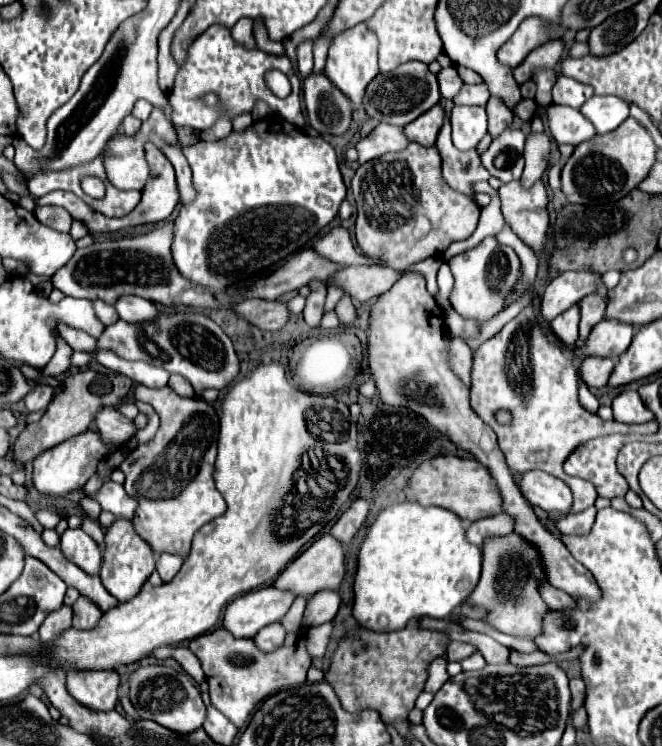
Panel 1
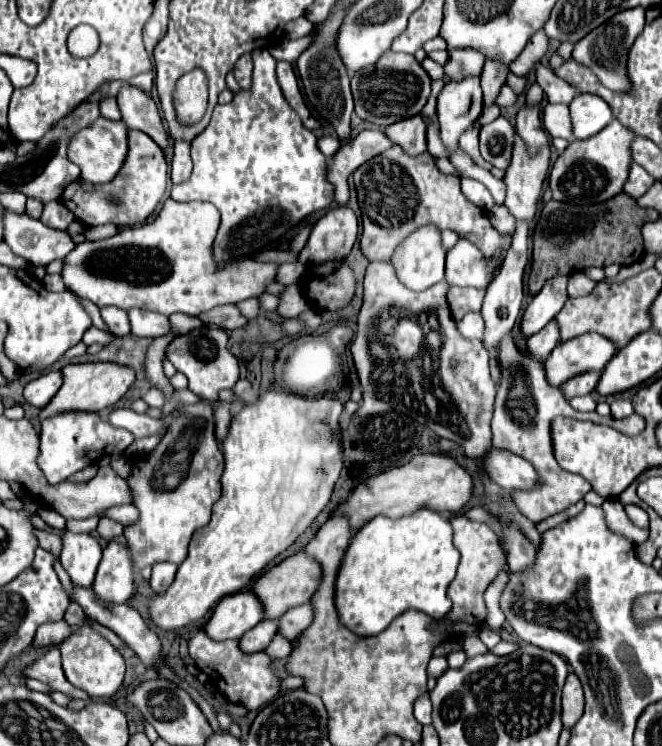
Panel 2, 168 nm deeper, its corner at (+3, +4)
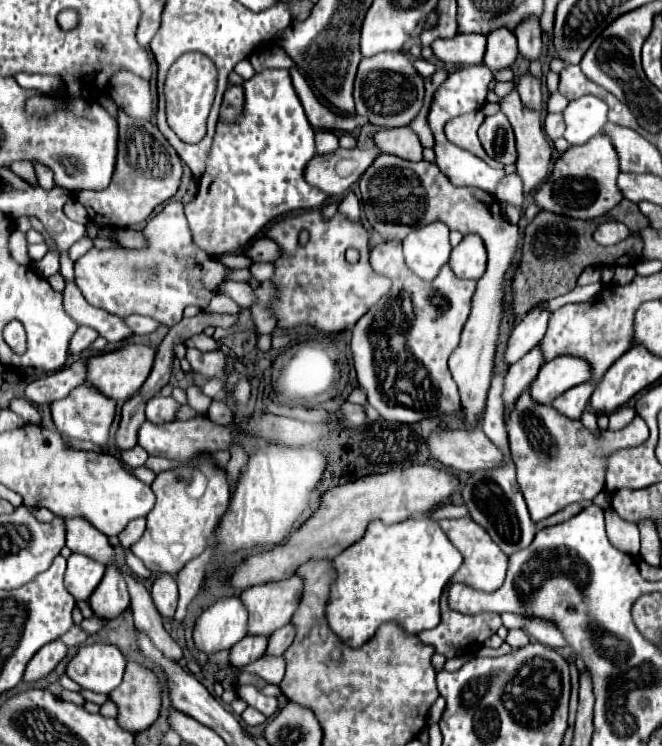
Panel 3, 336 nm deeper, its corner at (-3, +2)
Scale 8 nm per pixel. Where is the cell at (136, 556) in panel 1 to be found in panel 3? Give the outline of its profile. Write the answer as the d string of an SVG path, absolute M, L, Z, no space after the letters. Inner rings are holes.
M108 566L102 582L90 596L90 606L96 616L116 618L130 606L130 592L124 574L116 566Z

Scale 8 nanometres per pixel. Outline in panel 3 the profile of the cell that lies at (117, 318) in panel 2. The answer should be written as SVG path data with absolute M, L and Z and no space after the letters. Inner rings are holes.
M126 316L122 320L126 322L126 326L130 326L130 330L134 334L150 334L160 326L158 322L154 322L152 318L146 318L146 316Z

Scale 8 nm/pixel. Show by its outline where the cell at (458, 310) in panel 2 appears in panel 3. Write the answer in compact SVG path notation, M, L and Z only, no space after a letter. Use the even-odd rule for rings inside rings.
M380 154L362 174L360 192L362 208L368 222L386 242L400 242L414 228L430 222L444 222L450 230L458 230L462 234L478 234L482 238L488 252L486 274L476 284L476 292L472 296L472 310L464 324L460 344L448 360L450 374L460 390L462 406L466 406L466 414L474 418L474 414L480 414L484 410L490 378L494 372L498 328L504 316L504 282L506 272L516 256L520 238L518 226L504 220L500 202L492 194L480 188L458 188L450 184L450 180L438 170L438 166L426 160L410 162L394 154Z

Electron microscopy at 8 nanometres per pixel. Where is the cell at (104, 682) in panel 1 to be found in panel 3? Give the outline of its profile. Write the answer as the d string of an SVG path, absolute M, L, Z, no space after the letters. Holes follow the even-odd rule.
M90 644L78 648L66 666L66 674L86 690L110 694L122 682L124 668L126 660L116 646Z

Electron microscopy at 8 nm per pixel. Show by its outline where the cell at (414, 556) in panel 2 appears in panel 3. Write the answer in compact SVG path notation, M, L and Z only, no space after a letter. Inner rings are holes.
M418 516L392 526L374 520L370 522L364 538L360 538L356 544L352 544L334 558L334 568L338 572L338 578L332 584L330 592L328 624L342 642L354 648L368 642L378 630L378 626L390 620L402 624L410 634L434 628L440 624L440 594L460 566L462 566L462 554L454 548L454 544L442 532L436 520L430 520L428 516Z

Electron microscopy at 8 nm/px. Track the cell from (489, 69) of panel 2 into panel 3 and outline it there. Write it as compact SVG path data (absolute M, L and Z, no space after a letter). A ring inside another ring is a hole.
M494 30L488 38L484 64L492 72L498 72L498 70L504 70L504 68L512 66L516 56L518 56L516 36L510 30Z

